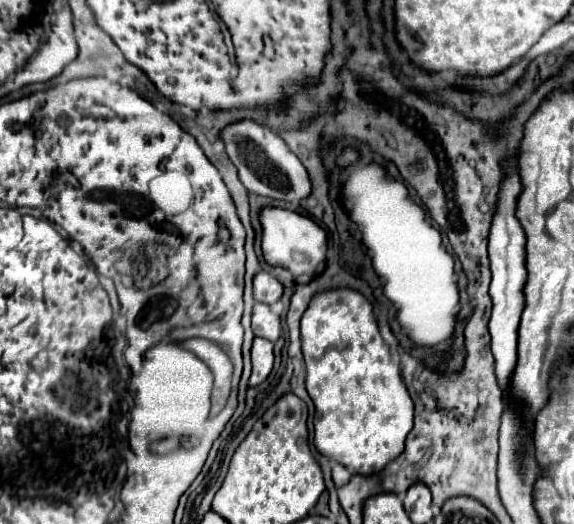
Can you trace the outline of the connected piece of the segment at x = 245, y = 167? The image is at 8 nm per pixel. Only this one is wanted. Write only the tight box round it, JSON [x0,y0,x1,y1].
[221,120,311,202]

